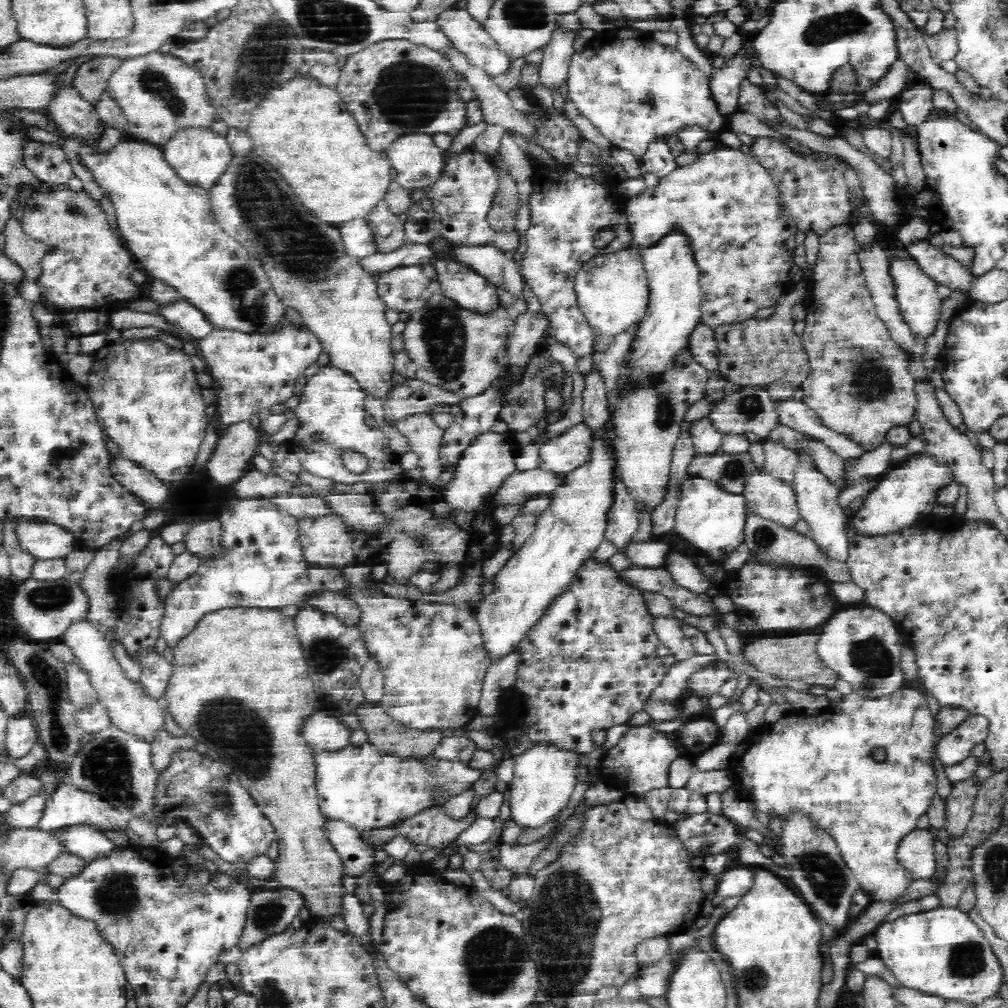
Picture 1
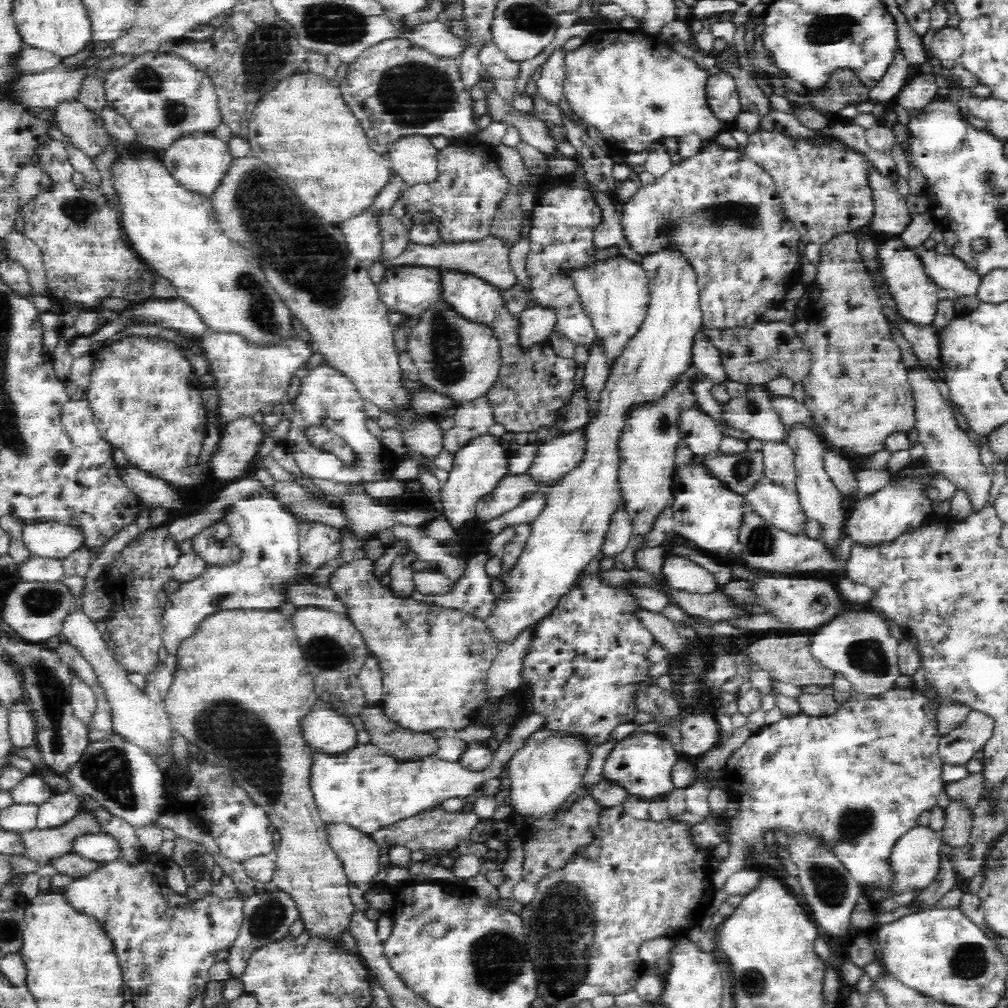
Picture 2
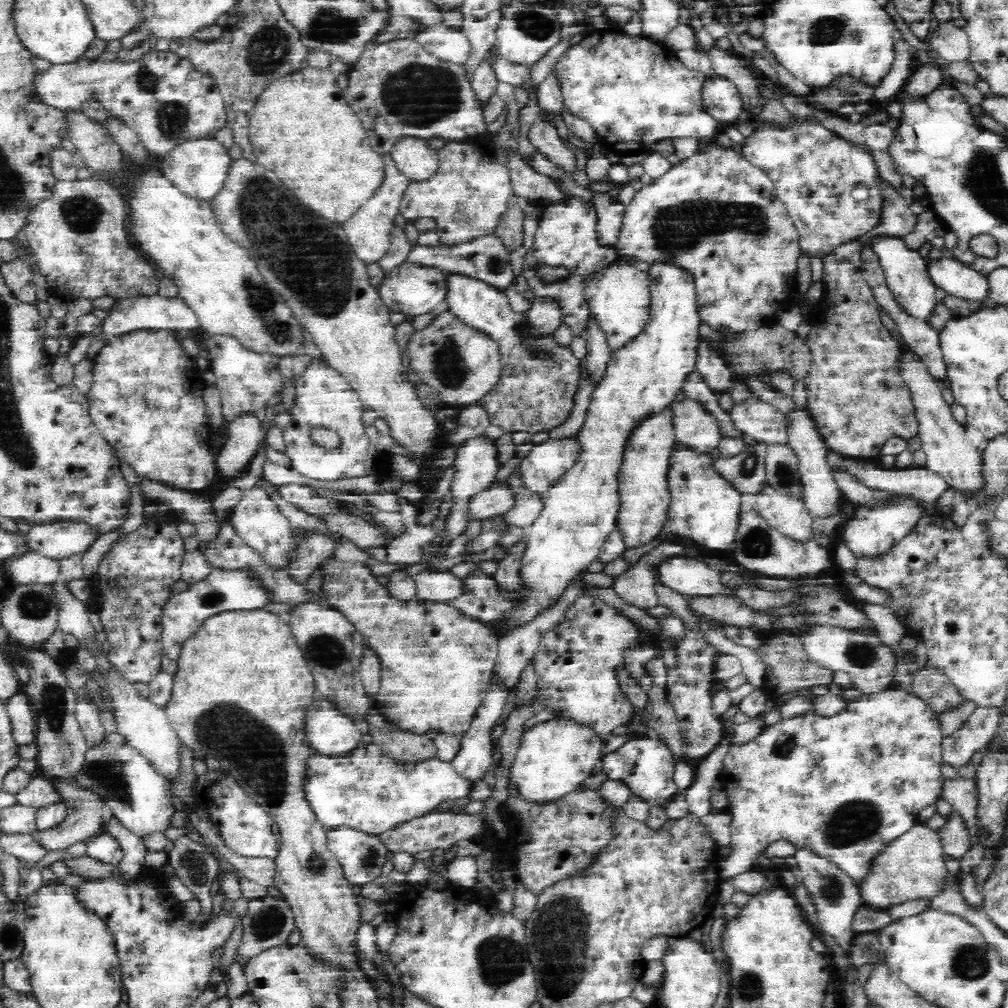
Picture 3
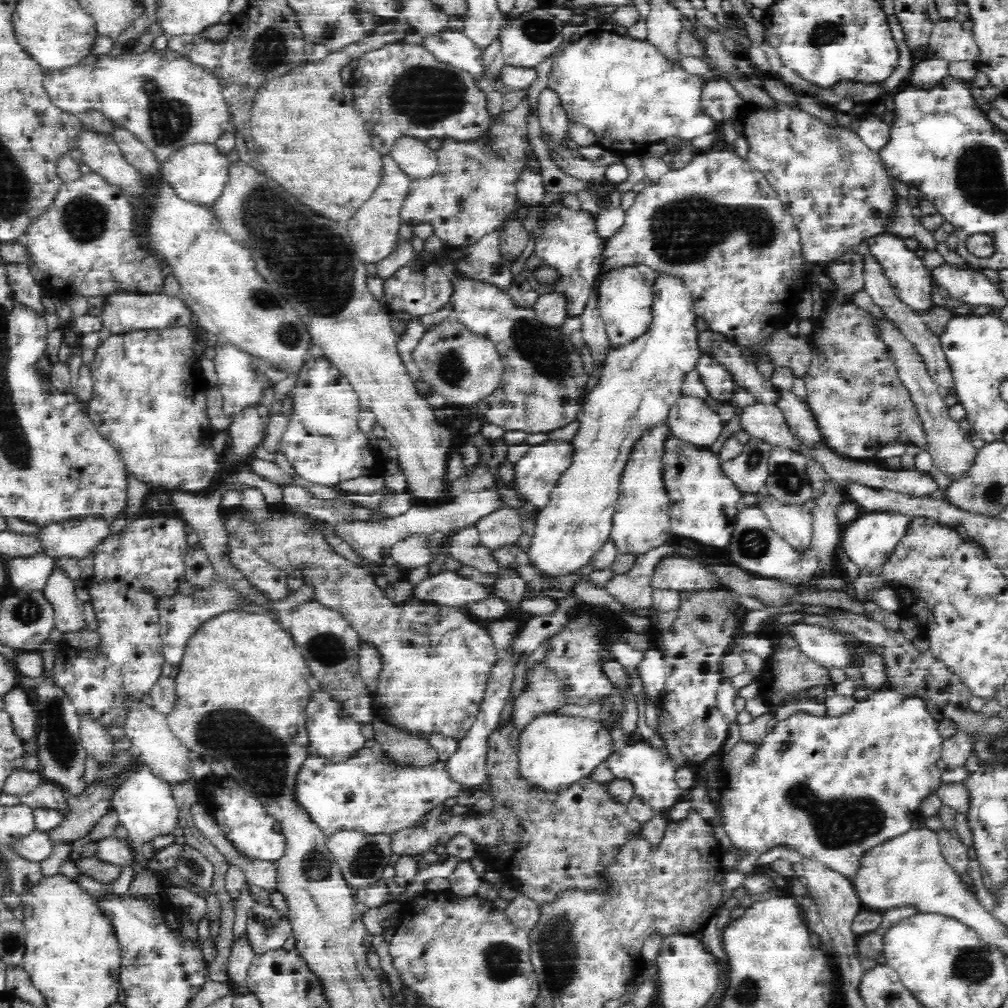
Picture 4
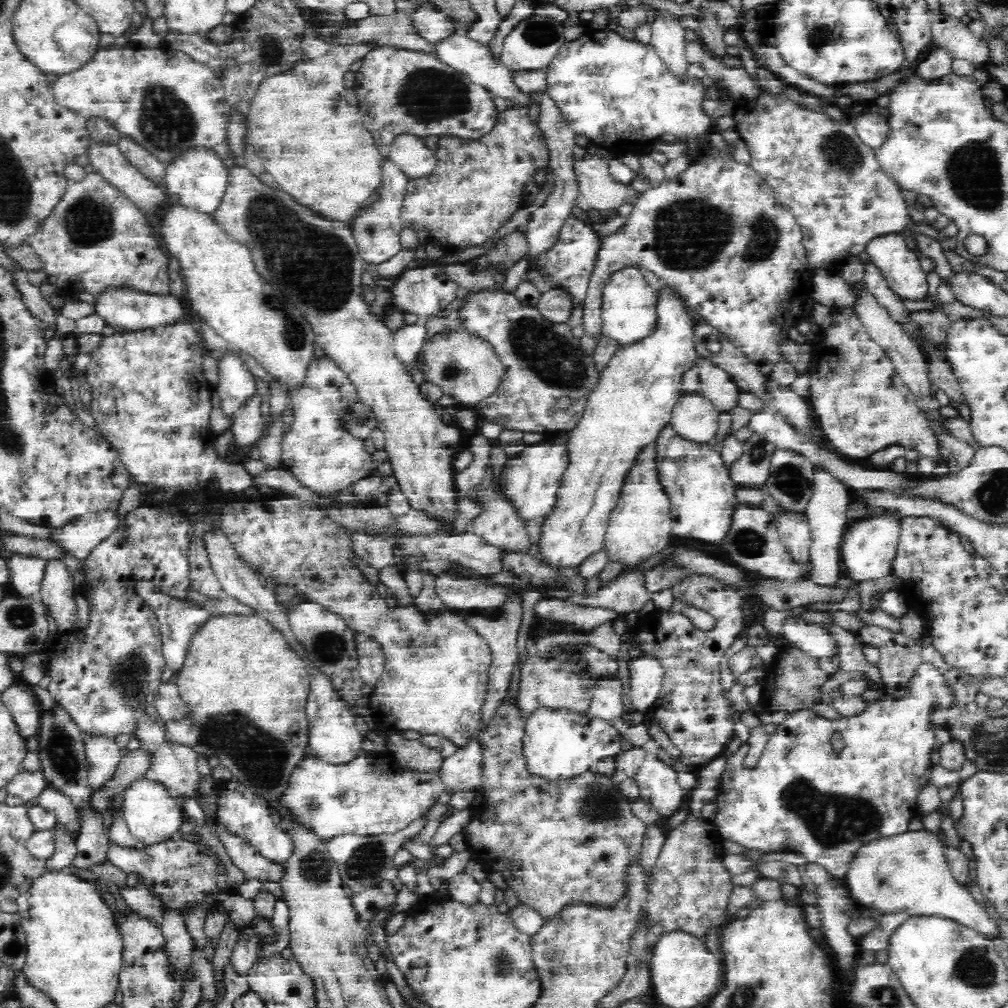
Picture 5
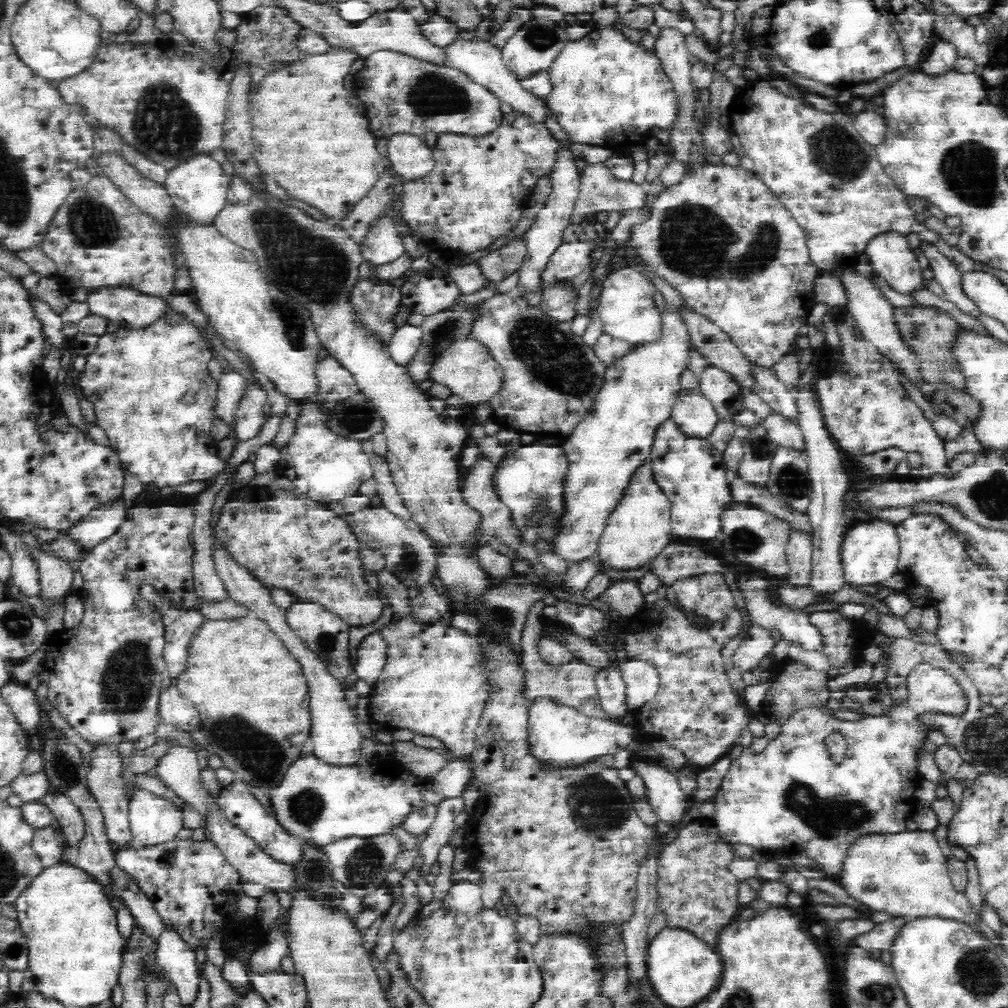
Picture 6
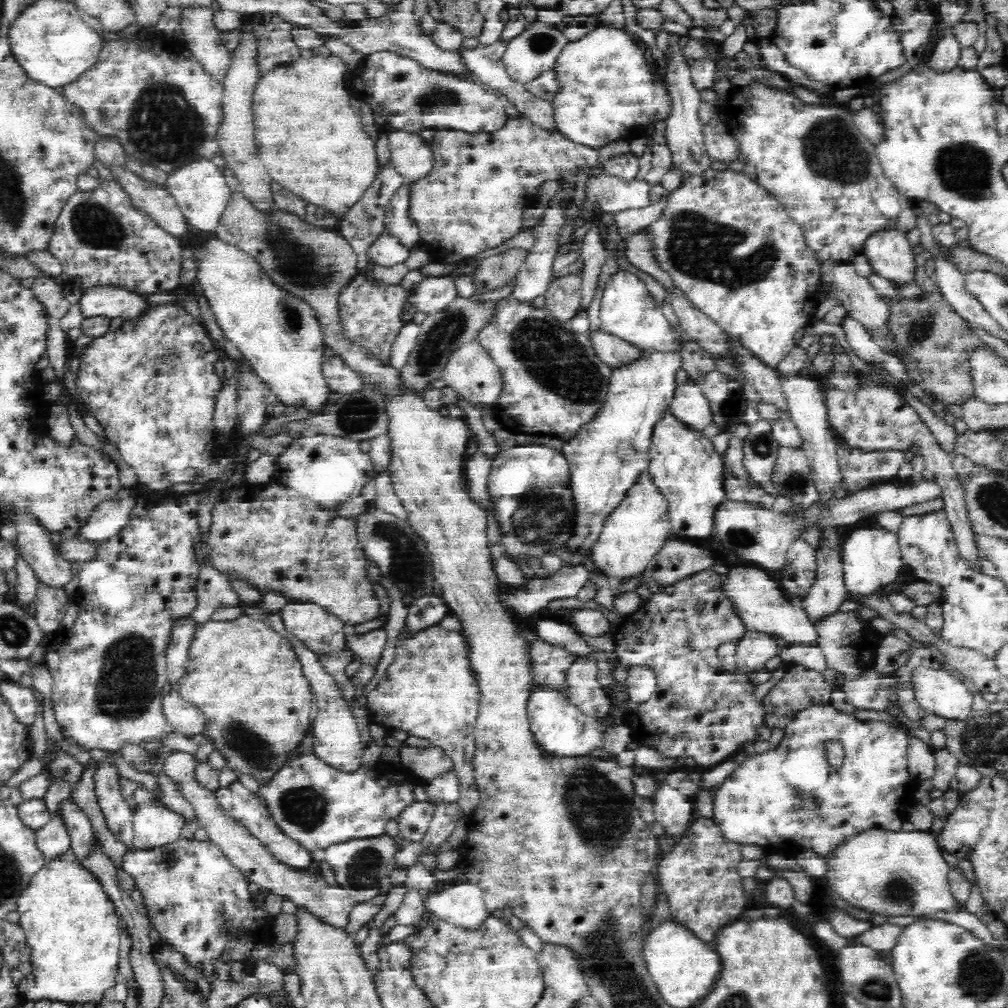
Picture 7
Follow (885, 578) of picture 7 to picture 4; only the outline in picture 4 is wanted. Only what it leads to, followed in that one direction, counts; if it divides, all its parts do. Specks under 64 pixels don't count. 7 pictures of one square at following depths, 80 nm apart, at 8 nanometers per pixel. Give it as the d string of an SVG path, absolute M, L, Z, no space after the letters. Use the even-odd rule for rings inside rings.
M868 512L861 513L842 528L840 549L856 564L860 575L876 572L881 564L895 551L895 546L909 530L913 518L904 512Z

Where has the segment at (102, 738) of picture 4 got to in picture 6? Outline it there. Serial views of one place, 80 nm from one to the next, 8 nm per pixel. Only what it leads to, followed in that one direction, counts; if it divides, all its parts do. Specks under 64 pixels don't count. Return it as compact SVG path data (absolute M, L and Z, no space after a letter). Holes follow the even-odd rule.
M108 744L92 745L92 752L89 755L91 762L88 764L90 767L87 772L88 788L102 809L106 836L111 844L116 844L120 848L130 846L132 835L128 822L127 797L124 794L125 785L119 775L124 758L120 754L118 746Z

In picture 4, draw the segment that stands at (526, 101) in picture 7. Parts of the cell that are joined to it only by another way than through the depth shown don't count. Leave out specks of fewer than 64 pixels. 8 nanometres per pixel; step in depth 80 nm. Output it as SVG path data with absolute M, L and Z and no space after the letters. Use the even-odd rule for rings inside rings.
M444 27L440 34L422 37L420 40L436 60L468 71L474 80L478 80L480 74L484 72L482 53L462 31Z

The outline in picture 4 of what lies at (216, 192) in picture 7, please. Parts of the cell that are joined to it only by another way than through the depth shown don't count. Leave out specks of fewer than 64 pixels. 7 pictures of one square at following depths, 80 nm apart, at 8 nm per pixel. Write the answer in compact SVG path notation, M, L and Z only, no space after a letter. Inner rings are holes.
M199 142L176 149L161 165L162 178L172 185L176 195L187 201L194 201L211 208L212 203L221 195L228 180L230 161L220 153L216 143Z

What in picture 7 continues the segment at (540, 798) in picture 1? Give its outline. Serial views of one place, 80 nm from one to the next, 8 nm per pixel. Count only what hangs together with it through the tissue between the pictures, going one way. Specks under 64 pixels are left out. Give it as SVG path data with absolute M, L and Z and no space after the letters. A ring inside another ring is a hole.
M538 688L531 690L527 704L529 728L535 744L541 754L553 758L582 758L590 756L596 750L608 752L615 757L622 754L628 744L633 741L631 728L624 722L619 725L606 723L584 714L577 706L566 702L554 689Z

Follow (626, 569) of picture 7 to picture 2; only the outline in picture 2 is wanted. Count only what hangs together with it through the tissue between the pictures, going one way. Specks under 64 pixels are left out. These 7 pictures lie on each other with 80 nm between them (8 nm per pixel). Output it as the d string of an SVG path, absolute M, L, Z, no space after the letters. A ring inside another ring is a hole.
M692 364L672 383L670 388L667 388L663 395L657 399L643 400L640 403L632 405L623 418L623 429L620 433L618 445L618 453L620 453L620 468L619 468L619 488L621 489L622 499L626 499L626 509L632 518L634 524L633 535L646 536L652 531L652 524L656 520L656 516L662 512L662 508L672 498L673 488L671 482L674 480L674 460L676 445L680 440L680 412L688 410L688 408L697 407L699 402L694 393L694 386L698 384L698 380L705 378L704 374L696 365Z

